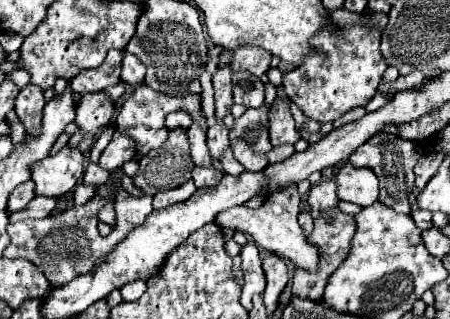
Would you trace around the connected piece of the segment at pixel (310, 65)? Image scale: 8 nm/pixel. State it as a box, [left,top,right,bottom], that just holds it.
[283,23,388,123]

